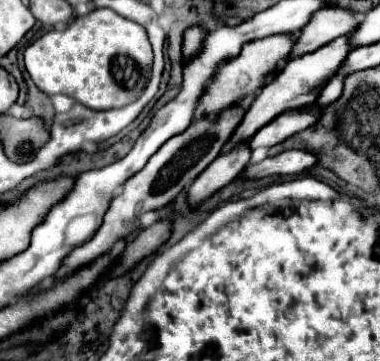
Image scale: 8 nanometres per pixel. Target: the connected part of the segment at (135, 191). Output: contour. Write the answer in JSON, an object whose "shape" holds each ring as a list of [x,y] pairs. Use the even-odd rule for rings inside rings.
{"shape":[[[233,105],[231,109],[221,111],[213,119],[209,119],[209,117],[193,119],[191,125],[183,133],[179,133],[179,135],[171,137],[167,143],[163,143],[161,149],[155,155],[151,155],[147,165],[139,173],[135,173],[115,195],[115,199],[111,201],[111,205],[103,217],[101,227],[91,237],[91,241],[87,241],[87,245],[81,245],[79,249],[73,249],[67,255],[67,261],[63,261],[63,269],[57,273],[57,277],[73,273],[75,269],[79,269],[79,265],[87,265],[87,261],[95,261],[95,257],[109,253],[119,241],[123,241],[127,235],[131,235],[139,229],[141,213],[155,211],[155,209],[161,209],[167,203],[171,203],[183,191],[183,187],[187,183],[191,183],[211,161],[215,161],[215,157],[221,155],[225,143],[235,133],[243,115],[245,115],[245,107]]]}

